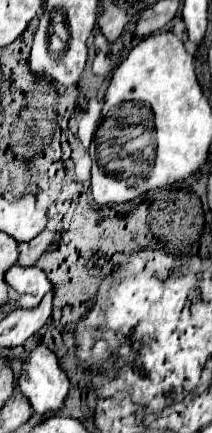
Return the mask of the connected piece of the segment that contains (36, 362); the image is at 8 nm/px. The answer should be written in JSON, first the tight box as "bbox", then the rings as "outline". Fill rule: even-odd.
{"bbox":[18,345,70,417],"outline":[[[44,345],[32,349],[18,385],[22,395],[30,399],[32,409],[42,417],[58,413],[70,391],[70,379],[60,367],[56,353]]]}

